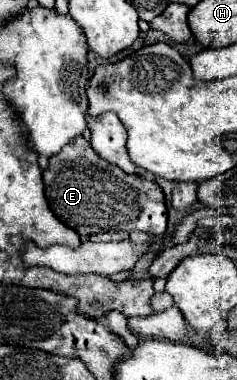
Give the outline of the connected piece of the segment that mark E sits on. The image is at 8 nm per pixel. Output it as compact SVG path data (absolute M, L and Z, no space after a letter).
M84 137L74 139L60 155L50 159L44 171L44 185L54 215L78 235L106 231L144 231L148 235L162 235L166 231L168 209L162 189L154 181L128 175L120 167L100 159Z

